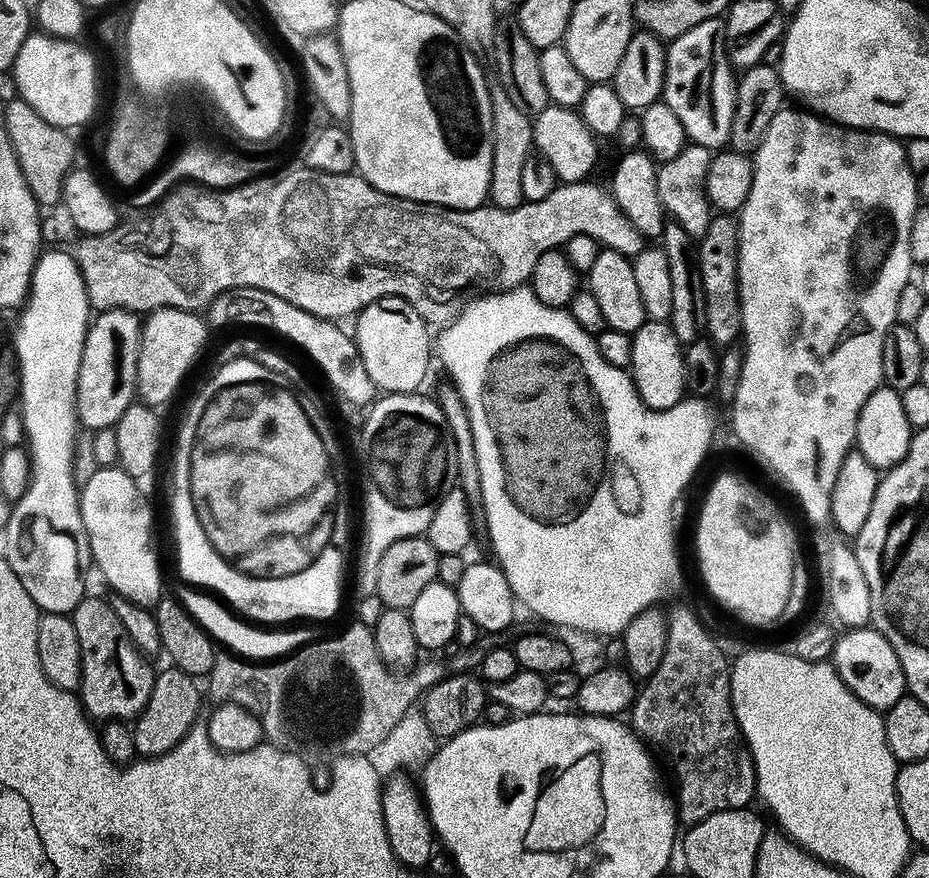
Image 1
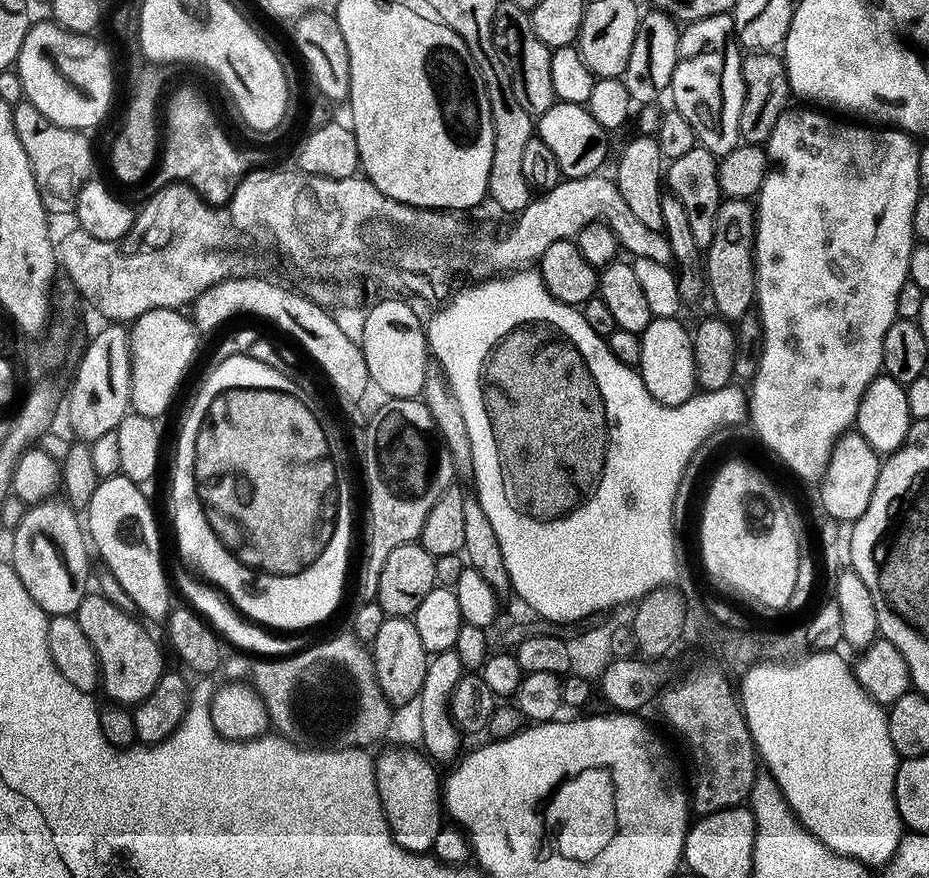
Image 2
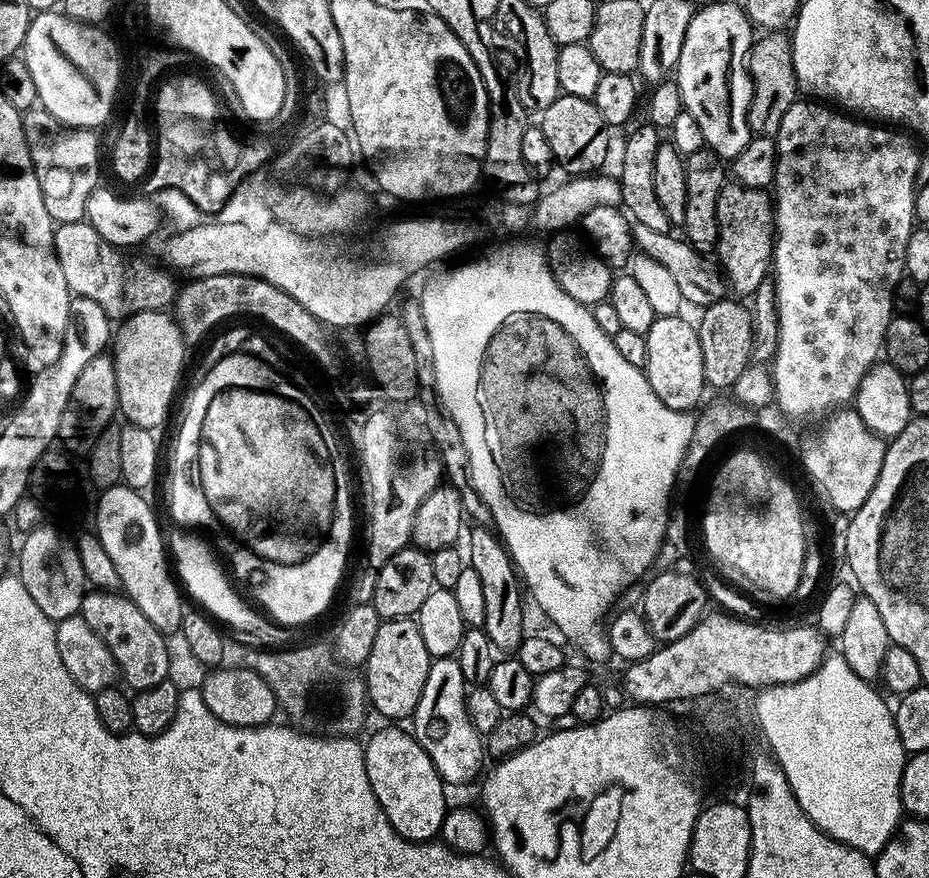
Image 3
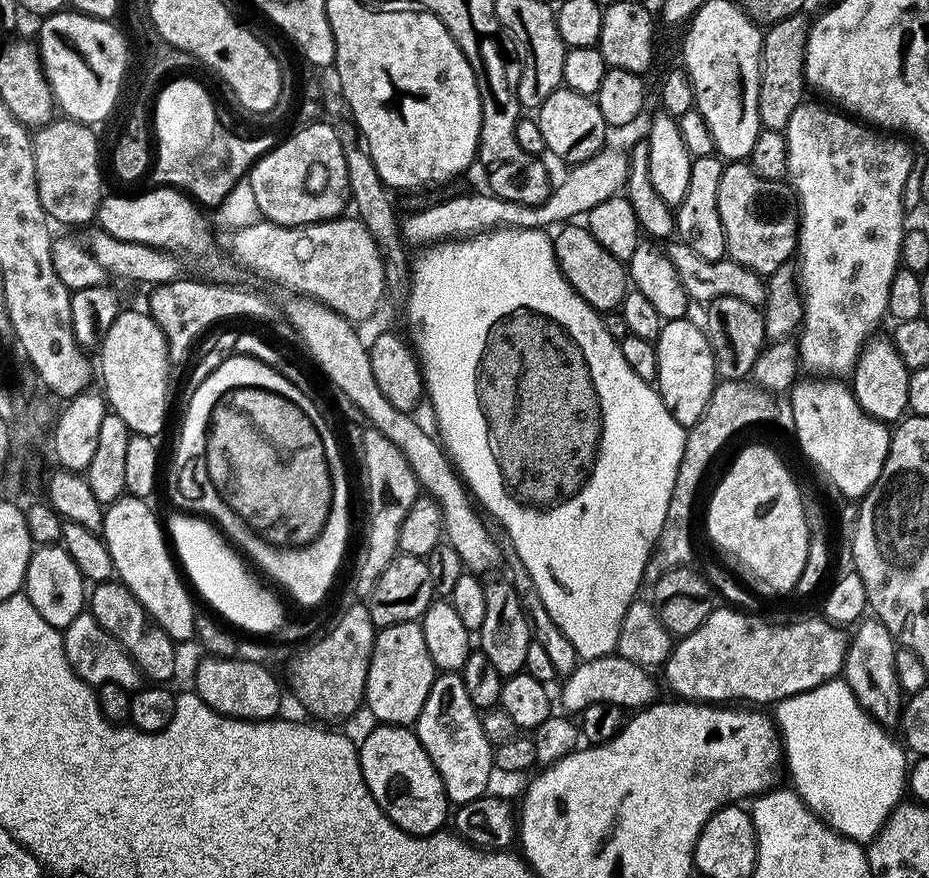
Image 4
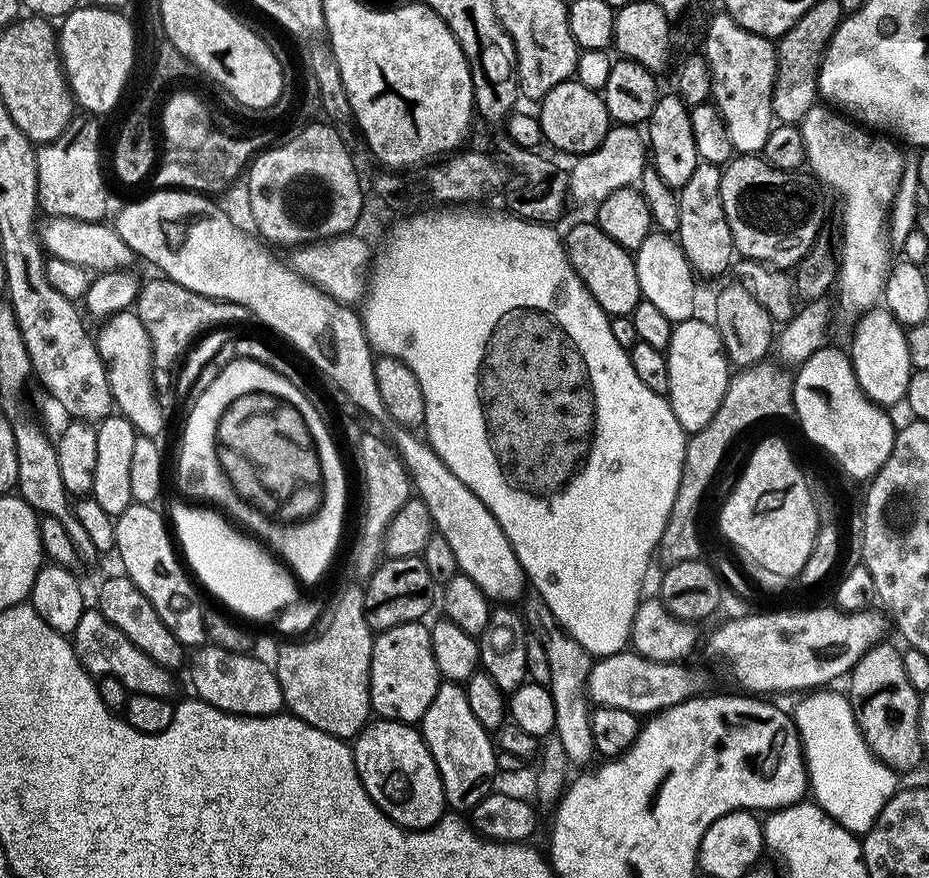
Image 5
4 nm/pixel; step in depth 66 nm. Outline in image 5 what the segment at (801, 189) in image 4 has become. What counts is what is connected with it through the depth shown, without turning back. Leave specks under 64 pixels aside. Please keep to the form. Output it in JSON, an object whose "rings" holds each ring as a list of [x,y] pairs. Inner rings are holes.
{"rings":[[[823,106],[812,108],[804,115],[798,127],[804,139],[804,159],[807,171],[816,172],[817,181],[820,179],[830,191],[844,196],[844,205],[840,208],[839,272],[834,288],[836,292],[840,291],[841,314],[846,319],[852,320],[851,322],[856,322],[865,312],[877,307],[884,295],[884,283],[888,281],[890,267],[890,259],[888,260],[889,215],[902,178],[905,153],[895,139],[884,134],[877,134],[853,122],[847,115],[831,107],[828,108]]]}

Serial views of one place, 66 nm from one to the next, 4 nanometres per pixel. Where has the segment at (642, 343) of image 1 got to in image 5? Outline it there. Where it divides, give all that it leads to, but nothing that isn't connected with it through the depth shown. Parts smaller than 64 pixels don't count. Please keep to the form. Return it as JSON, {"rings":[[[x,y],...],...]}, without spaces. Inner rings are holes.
{"rings":[[[685,318],[673,327],[666,349],[669,386],[666,397],[685,433],[697,432],[718,410],[730,379],[730,363],[714,323]]]}

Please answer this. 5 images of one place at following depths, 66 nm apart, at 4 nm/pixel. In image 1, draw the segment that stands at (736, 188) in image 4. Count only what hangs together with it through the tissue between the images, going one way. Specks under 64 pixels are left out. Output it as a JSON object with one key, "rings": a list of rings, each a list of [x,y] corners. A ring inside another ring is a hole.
{"rings":[[[732,214],[713,215],[706,234],[699,237],[696,257],[702,274],[702,294],[706,302],[704,326],[707,339],[716,346],[737,343],[741,335],[740,295],[736,293],[736,251],[738,250],[738,220]]]}

